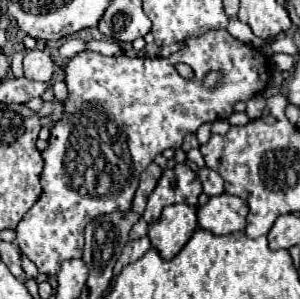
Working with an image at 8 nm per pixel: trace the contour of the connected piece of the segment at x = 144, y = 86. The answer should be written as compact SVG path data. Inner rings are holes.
M226 29L204 33L186 41L186 47L172 53L166 59L150 57L106 57L94 51L82 51L68 59L64 67L64 81L68 87L68 99L64 103L64 117L52 127L48 149L42 153L44 193L40 201L22 217L16 227L16 243L20 251L38 267L44 275L56 275L60 263L66 259L82 257L84 227L98 215L112 211L128 211L132 197L140 181L140 173L154 161L158 153L172 147L178 149L188 133L196 133L200 125L232 115L232 107L238 101L246 101L252 95L264 91L268 85L268 59L238 39ZM174 63L188 63L194 71L192 79L184 79L176 73ZM208 71L222 71L224 79L218 89L210 91L202 85Z

